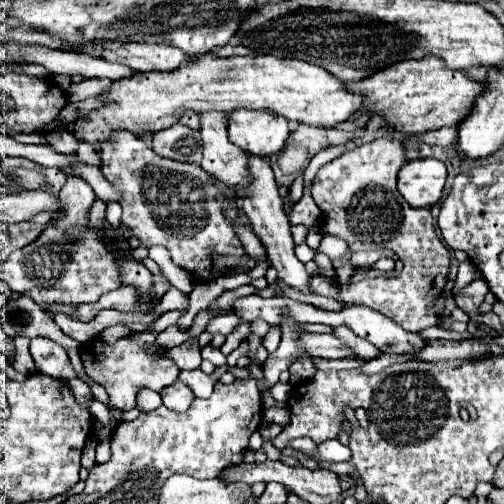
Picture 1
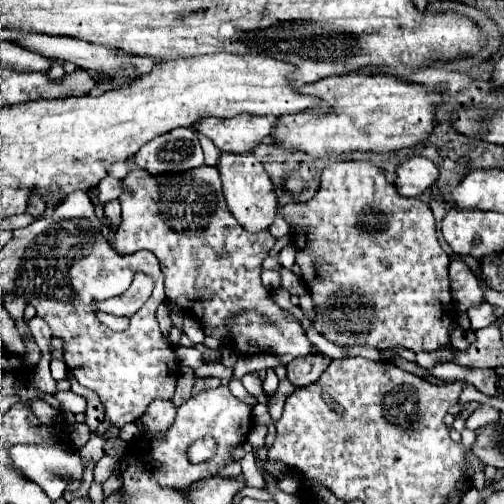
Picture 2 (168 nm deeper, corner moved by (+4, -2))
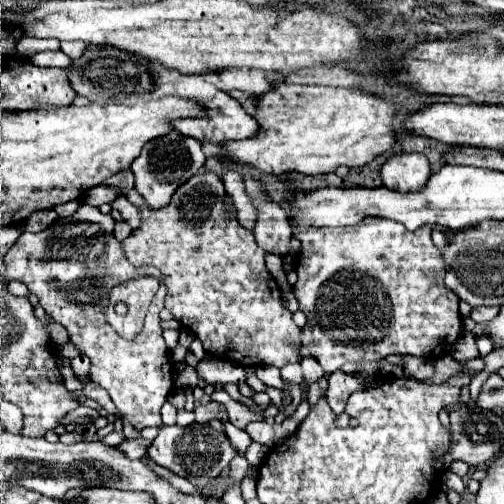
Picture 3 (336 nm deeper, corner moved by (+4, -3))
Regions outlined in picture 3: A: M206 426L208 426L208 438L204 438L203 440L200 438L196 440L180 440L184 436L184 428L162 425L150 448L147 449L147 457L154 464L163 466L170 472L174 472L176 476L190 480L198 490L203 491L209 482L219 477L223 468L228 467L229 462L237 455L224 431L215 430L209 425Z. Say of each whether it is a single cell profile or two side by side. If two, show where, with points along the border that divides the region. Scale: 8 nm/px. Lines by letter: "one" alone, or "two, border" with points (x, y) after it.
A: one

